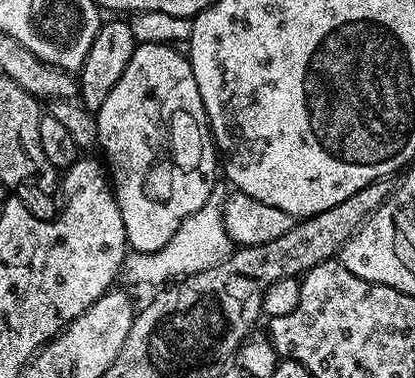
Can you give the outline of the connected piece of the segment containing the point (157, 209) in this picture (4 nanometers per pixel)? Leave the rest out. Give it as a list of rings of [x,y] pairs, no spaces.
[[[138,43],[132,61],[128,61],[128,69],[124,69],[120,81],[116,81],[116,89],[108,93],[104,105],[96,112],[98,147],[106,154],[104,163],[112,180],[120,217],[124,217],[124,233],[130,251],[164,249],[183,221],[206,204],[216,187],[214,174],[220,171],[220,156],[210,134],[200,89],[196,89],[192,65],[177,49],[169,43]]]

